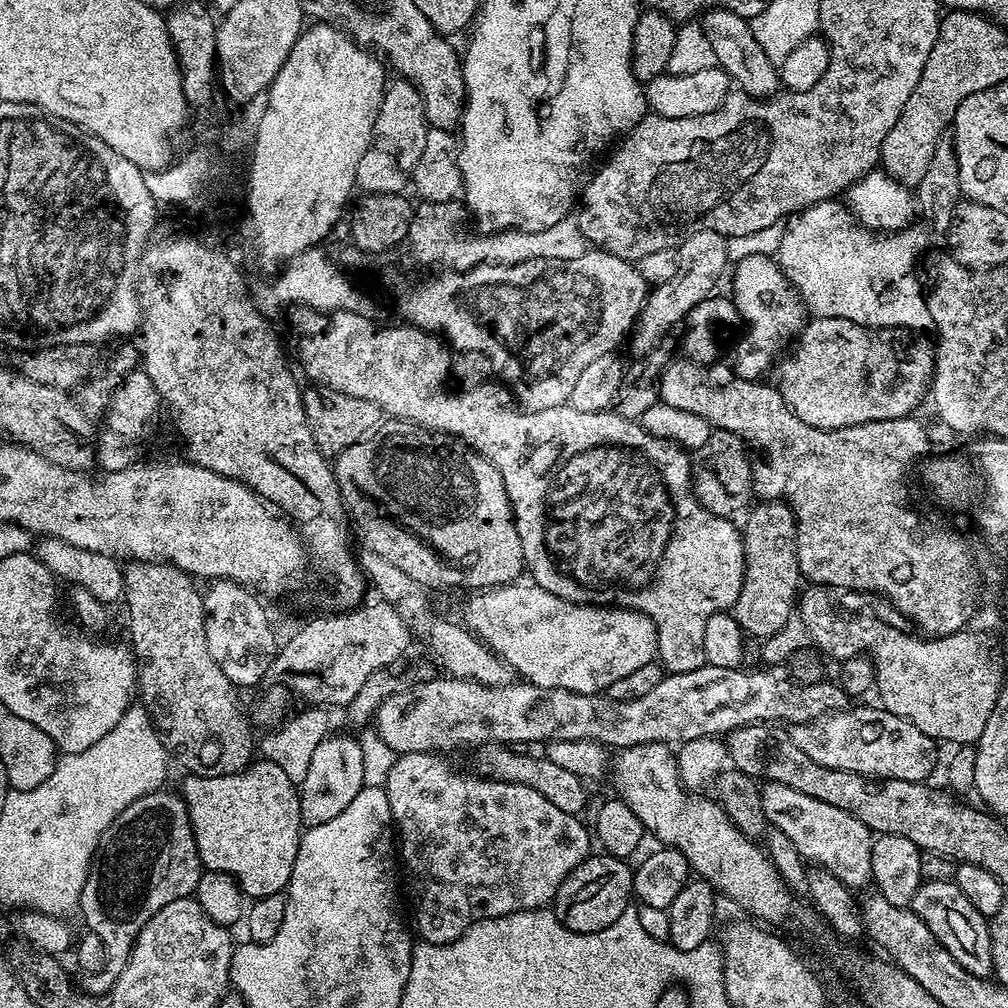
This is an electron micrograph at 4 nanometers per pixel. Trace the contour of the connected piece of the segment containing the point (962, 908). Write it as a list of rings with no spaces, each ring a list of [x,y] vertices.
[[[924,880],[910,905],[913,912],[934,934],[934,938],[970,974],[985,978],[993,975],[990,950],[989,921],[974,906],[952,880]]]

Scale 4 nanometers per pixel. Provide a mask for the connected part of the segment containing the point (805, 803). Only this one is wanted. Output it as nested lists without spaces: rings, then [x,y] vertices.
[[[771,782],[761,787],[760,797],[769,825],[782,830],[782,834],[786,834],[790,842],[794,842],[805,861],[824,868],[853,890],[859,890],[864,883],[868,884],[871,881],[871,848],[874,833],[865,824],[858,822],[854,814],[846,814],[846,810],[838,810],[838,806],[830,806],[830,802],[818,802],[818,798],[802,794],[802,790]]]

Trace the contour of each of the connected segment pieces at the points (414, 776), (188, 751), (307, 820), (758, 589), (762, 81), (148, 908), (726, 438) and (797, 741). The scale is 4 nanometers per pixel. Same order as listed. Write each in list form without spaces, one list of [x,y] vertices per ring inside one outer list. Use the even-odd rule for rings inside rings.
[[[405,752],[403,754],[397,755],[396,760],[388,768],[388,781],[382,784],[385,794],[388,796],[388,805],[390,806],[390,814],[392,815],[392,822],[394,825],[395,835],[398,837],[398,856],[402,861],[402,868],[408,871],[408,884],[412,887],[412,908],[416,911],[416,928],[420,931],[419,939],[426,944],[449,944],[454,942],[459,936],[461,936],[464,931],[471,924],[477,924],[480,920],[489,920],[495,916],[505,916],[511,912],[525,912],[531,908],[542,908],[551,905],[556,899],[558,890],[562,886],[562,882],[572,871],[580,865],[583,860],[587,860],[590,855],[590,849],[588,849],[588,836],[590,840],[590,832],[584,829],[584,824],[580,821],[581,817],[579,815],[571,816],[566,814],[566,810],[558,810],[558,806],[554,806],[554,802],[546,802],[546,798],[542,798],[542,794],[538,794],[538,790],[530,790],[530,786],[518,786],[514,782],[502,782],[501,780],[489,780],[487,778],[481,778],[479,775],[471,774],[472,776],[463,776],[456,768],[451,768],[447,764],[445,757],[440,754],[433,754],[430,752]]]
[[[137,560],[135,562],[128,562],[123,565],[124,570],[124,594],[122,597],[122,604],[125,604],[126,607],[128,607],[128,632],[130,635],[132,635],[132,640],[130,639],[130,647],[137,659],[137,661],[142,662],[139,665],[138,668],[138,688],[141,693],[145,692],[146,695],[148,695],[148,701],[146,701],[146,707],[156,725],[157,732],[160,733],[165,748],[168,749],[169,753],[176,754],[176,752],[184,752],[184,756],[188,760],[192,760],[192,764],[194,767],[193,769],[200,770],[203,769],[205,773],[214,775],[214,776],[225,776],[226,774],[234,774],[235,772],[240,772],[243,770],[243,768],[248,767],[249,764],[253,763],[254,755],[252,756],[252,728],[253,725],[250,723],[248,725],[248,720],[246,717],[244,717],[244,712],[242,709],[240,709],[240,700],[236,695],[238,695],[238,689],[236,685],[232,684],[230,682],[230,678],[226,678],[226,674],[222,674],[222,670],[218,670],[218,662],[214,662],[214,658],[212,655],[210,655],[210,650],[206,650],[206,626],[204,625],[204,598],[201,592],[201,589],[198,587],[196,589],[197,581],[195,579],[192,579],[190,576],[188,576],[187,573],[184,573],[181,571],[180,568],[175,568],[173,564],[162,564],[159,562],[153,562],[150,560]]]
[[[329,734],[314,750],[306,778],[300,785],[300,822],[305,829],[318,826],[322,822],[330,822],[330,818],[338,818],[360,791],[366,787],[364,780],[364,752],[356,740],[344,734]]]
[[[761,501],[747,516],[742,526],[742,589],[732,615],[747,637],[765,640],[782,630],[796,608],[798,584],[802,582],[797,562],[796,519],[785,501]]]
[[[713,8],[703,13],[702,27],[705,38],[710,42],[712,60],[727,74],[729,81],[739,91],[757,98],[771,98],[781,91],[782,85],[777,65],[766,58],[745,17],[727,12],[724,8]]]
[[[168,791],[151,792],[126,806],[104,831],[92,855],[86,886],[82,886],[80,908],[92,908],[90,930],[98,934],[106,946],[104,969],[83,977],[83,991],[92,996],[104,998],[111,993],[142,926],[146,926],[162,906],[189,899],[200,885],[202,865],[188,807],[183,795],[176,793],[175,796]]]
[[[719,430],[713,431],[712,436],[691,453],[694,495],[696,501],[710,514],[732,518],[735,517],[735,512],[743,513],[753,503],[753,461],[748,460],[748,456],[750,457],[749,449],[733,432]]]
[[[849,707],[845,711],[833,712],[824,716],[823,719],[810,721],[808,724],[794,724],[790,728],[794,746],[802,750],[814,762],[818,762],[827,768],[834,770],[850,770],[863,776],[875,776],[886,780],[919,780],[929,779],[932,767],[936,764],[937,741],[932,740],[918,726],[890,714],[884,708]]]

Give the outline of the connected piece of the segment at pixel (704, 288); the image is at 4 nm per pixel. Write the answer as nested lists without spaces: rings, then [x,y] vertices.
[[[695,232],[690,234],[690,238],[676,245],[674,274],[668,282],[655,285],[645,295],[644,304],[635,317],[634,327],[630,332],[634,351],[650,351],[659,342],[662,332],[667,328],[675,329],[683,321],[686,313],[694,310],[694,306],[698,306],[698,302],[707,300],[717,291],[716,283],[719,282],[720,275],[728,264],[728,252],[724,249],[724,244],[726,244],[725,237],[719,236],[716,232]]]

